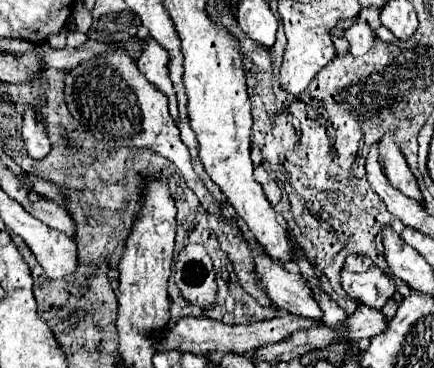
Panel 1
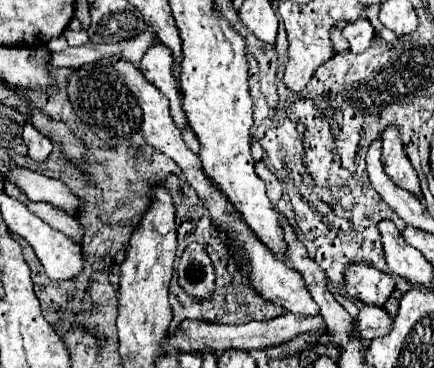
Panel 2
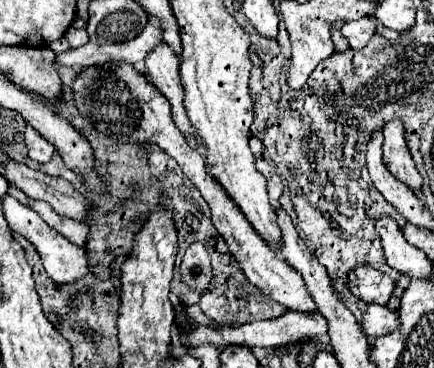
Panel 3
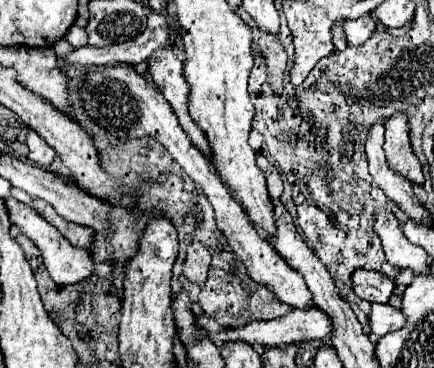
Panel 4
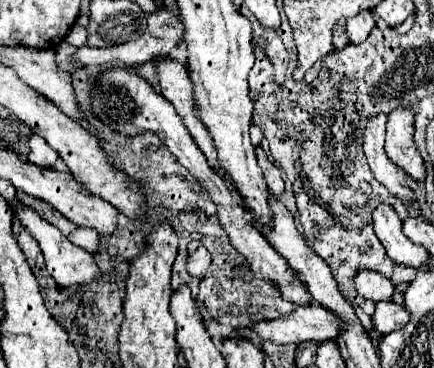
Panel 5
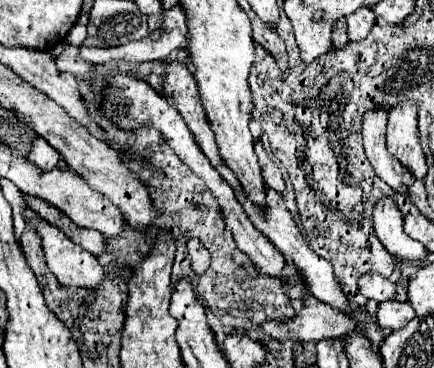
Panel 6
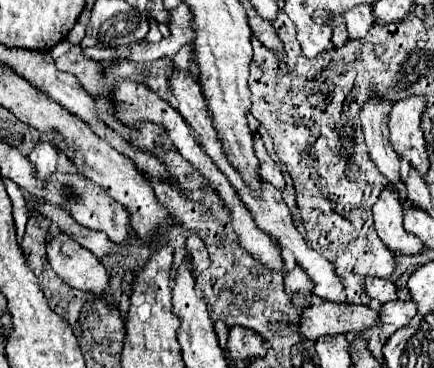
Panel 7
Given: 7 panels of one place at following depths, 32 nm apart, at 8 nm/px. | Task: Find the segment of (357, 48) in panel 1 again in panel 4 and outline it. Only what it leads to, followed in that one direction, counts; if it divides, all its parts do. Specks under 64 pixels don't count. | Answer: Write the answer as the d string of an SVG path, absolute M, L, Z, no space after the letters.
M364 14L358 20L346 20L342 28L344 28L344 34L346 34L350 46L362 46L374 32L376 22L374 22L372 14Z

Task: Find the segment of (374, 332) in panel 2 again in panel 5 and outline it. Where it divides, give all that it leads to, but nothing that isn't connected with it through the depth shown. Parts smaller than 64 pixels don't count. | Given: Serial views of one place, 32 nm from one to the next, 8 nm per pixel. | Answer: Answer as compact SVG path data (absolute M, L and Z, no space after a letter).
M380 302L374 308L372 314L372 326L378 334L388 334L398 328L402 328L408 322L408 312L404 306L398 306L394 302Z

